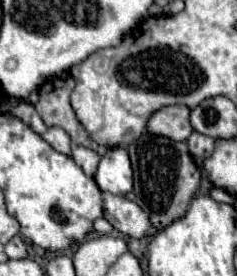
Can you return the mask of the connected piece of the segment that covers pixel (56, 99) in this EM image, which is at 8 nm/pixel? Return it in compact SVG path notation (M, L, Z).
M71 77L67 79L53 79L47 81L39 89L39 103L35 105L39 117L49 127L61 127L69 133L71 143L83 145L87 149L97 149L99 145L89 137L89 133L79 125L75 119L75 113L69 103L69 95L73 91L75 83Z

